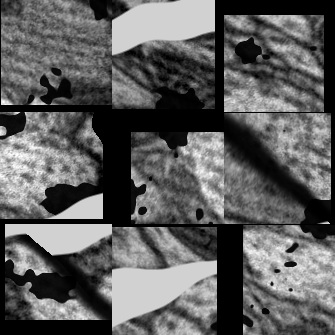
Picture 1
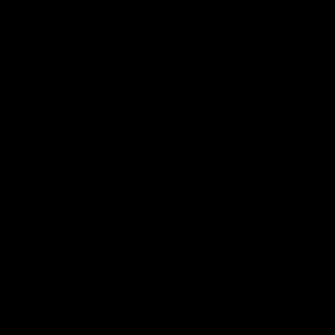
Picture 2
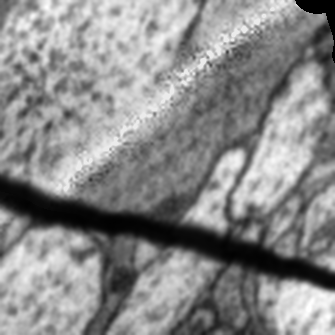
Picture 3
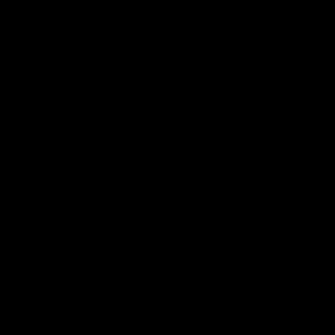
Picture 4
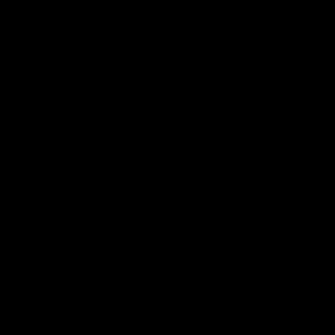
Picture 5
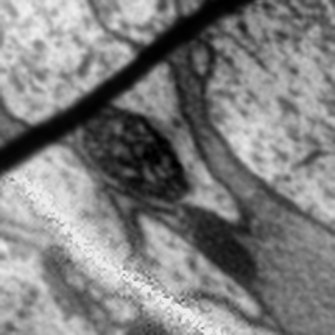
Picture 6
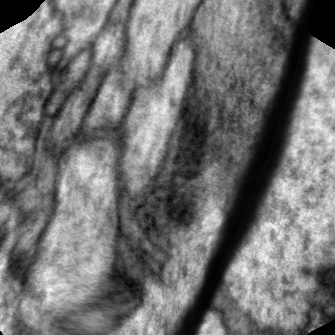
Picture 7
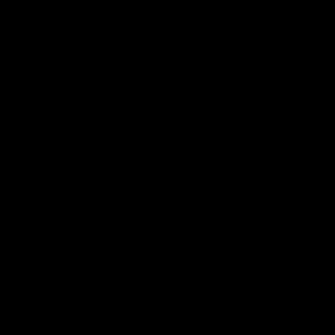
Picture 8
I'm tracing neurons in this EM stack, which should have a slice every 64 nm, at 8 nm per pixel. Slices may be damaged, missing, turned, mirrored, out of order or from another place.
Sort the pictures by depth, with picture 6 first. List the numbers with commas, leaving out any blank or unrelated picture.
6, 1, 7, 3

